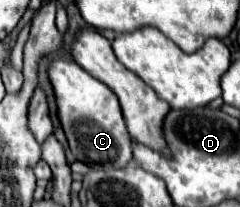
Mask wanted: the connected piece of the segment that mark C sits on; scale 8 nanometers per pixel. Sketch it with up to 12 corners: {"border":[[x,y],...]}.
{"border":[[68,59],[48,65],[72,155],[132,161],[118,97]]}

